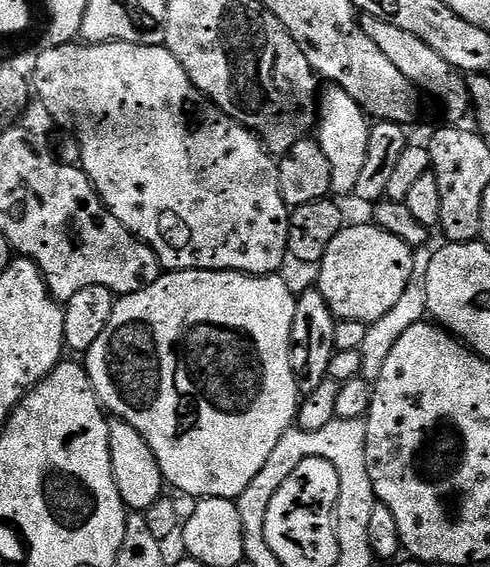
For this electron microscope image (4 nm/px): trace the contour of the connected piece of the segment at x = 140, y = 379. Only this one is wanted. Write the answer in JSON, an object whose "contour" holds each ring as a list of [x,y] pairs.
{"contour":[[[167,271],[160,274],[153,285],[135,291],[115,300],[113,317],[109,317],[109,325],[105,325],[105,333],[93,341],[93,345],[85,353],[87,376],[95,390],[95,396],[114,418],[123,419],[153,449],[157,457],[157,465],[161,465],[161,473],[168,484],[171,483],[183,495],[192,495],[192,500],[200,499],[233,499],[238,500],[241,493],[261,473],[261,465],[269,461],[269,453],[277,441],[296,422],[299,414],[301,396],[297,389],[295,374],[291,368],[291,330],[295,320],[296,292],[291,292],[289,284],[283,280],[282,274],[243,275],[240,271]]]}

